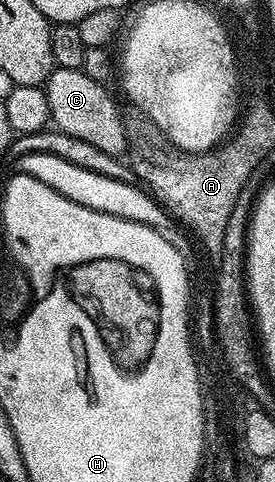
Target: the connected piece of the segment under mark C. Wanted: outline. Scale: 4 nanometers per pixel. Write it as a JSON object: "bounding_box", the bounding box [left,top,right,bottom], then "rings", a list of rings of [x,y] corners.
{"bounding_box":[43,69,126,156],"rings":[[[54,69],[48,82],[44,83],[43,89],[47,96],[52,125],[60,133],[83,140],[87,144],[99,148],[99,152],[107,152],[114,156],[126,153],[123,113],[121,114],[120,108],[117,107],[116,100],[105,91],[106,87],[100,82],[91,80],[91,76],[87,76],[84,69]]]}

